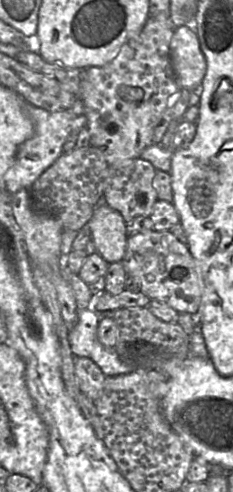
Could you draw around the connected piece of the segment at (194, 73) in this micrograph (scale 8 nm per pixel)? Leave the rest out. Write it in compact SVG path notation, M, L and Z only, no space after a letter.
M192 26L175 27L170 42L170 57L180 89L198 90L206 73L206 59Z

